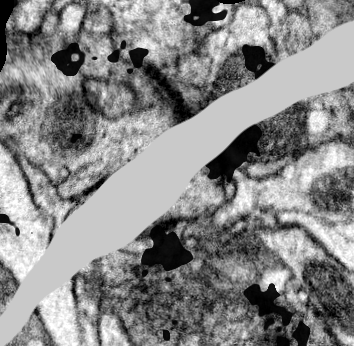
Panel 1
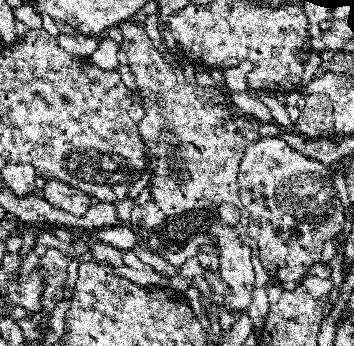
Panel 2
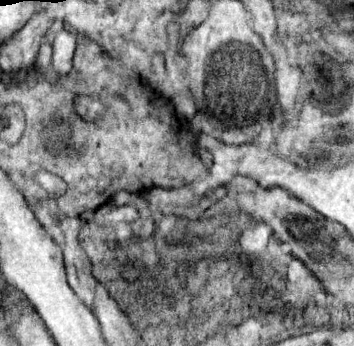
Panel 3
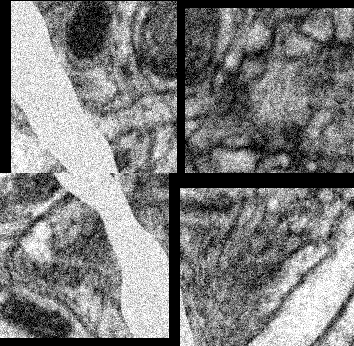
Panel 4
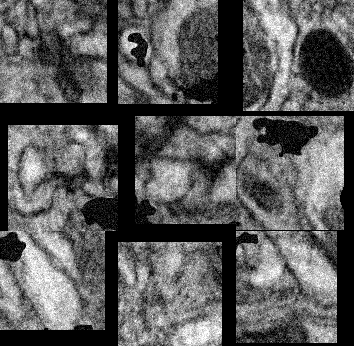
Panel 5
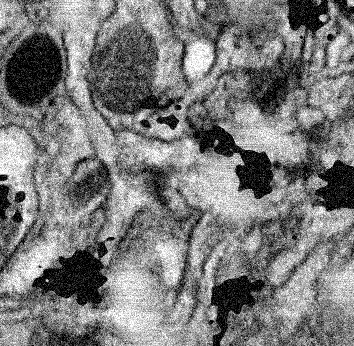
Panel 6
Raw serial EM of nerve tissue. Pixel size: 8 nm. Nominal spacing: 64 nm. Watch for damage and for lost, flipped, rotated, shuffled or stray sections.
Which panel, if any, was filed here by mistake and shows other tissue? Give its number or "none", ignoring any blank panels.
2

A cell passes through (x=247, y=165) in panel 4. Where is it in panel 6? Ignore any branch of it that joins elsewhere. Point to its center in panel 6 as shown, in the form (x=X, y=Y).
(x=201, y=196)

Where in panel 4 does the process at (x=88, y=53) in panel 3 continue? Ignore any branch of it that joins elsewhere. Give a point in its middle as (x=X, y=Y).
(x=322, y=30)

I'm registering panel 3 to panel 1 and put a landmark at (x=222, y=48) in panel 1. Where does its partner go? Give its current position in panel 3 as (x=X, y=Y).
(x=205, y=44)

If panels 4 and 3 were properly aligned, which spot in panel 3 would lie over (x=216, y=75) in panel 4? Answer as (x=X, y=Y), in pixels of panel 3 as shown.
(x=198, y=121)

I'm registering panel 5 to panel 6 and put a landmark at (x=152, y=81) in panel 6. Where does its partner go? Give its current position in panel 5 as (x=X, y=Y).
(x=183, y=69)

